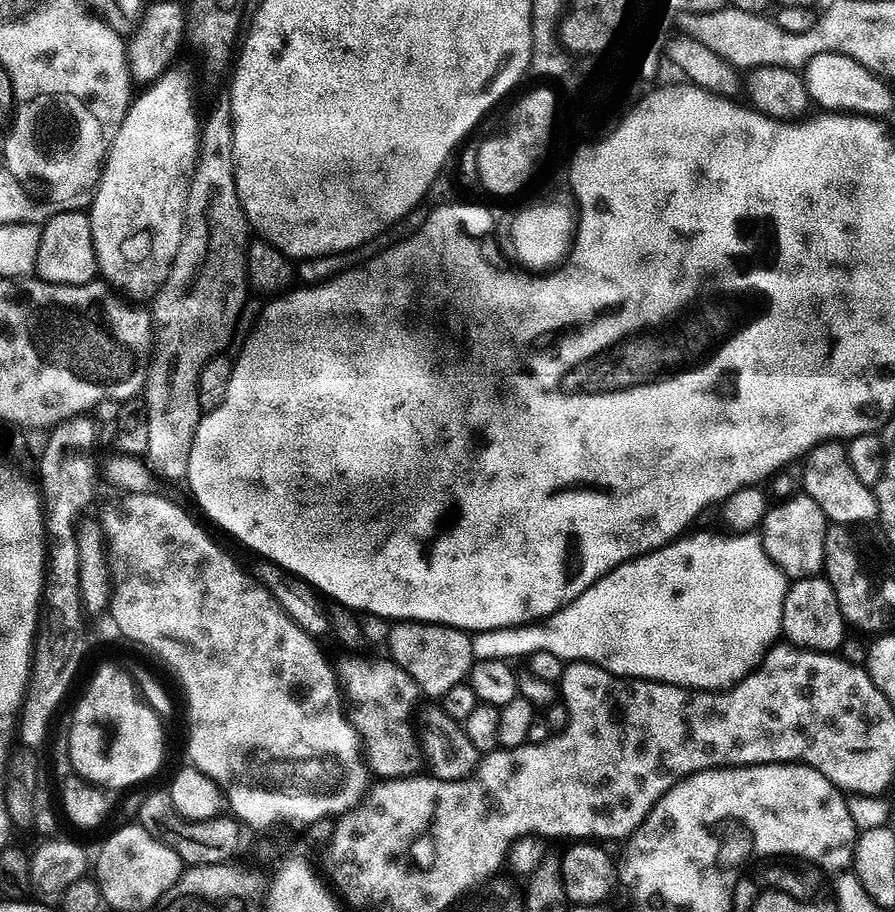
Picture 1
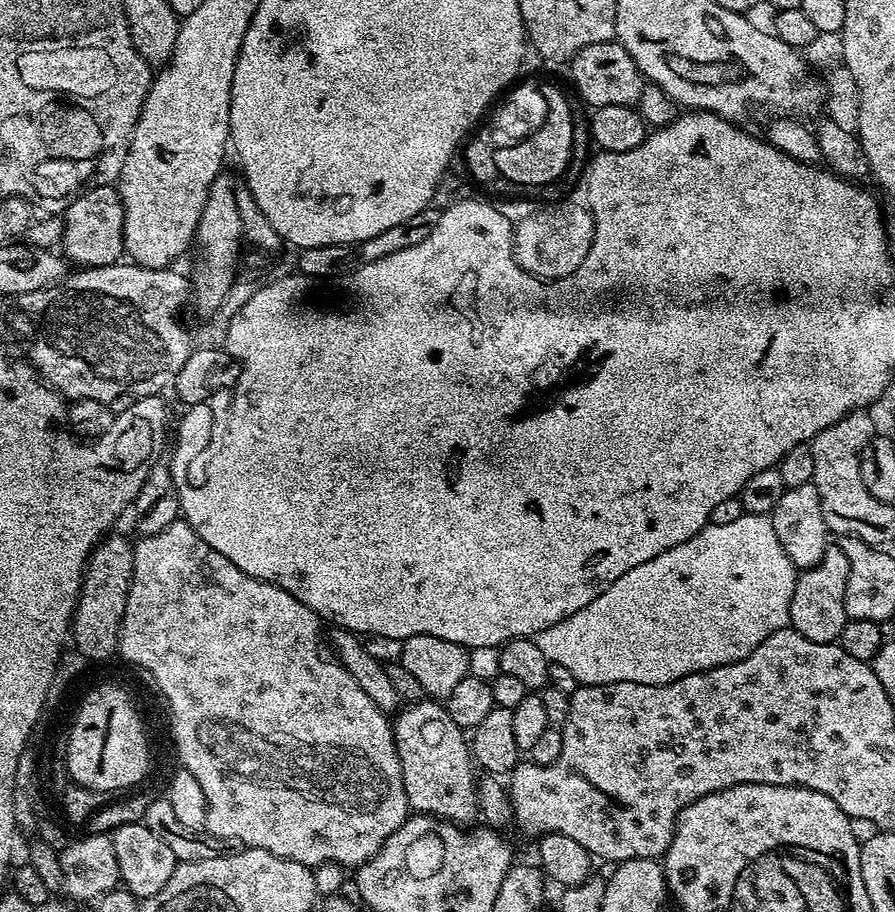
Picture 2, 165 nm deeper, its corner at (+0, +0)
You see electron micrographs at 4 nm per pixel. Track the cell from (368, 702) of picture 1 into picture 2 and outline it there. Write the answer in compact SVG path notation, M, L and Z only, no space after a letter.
M420 698L417 704L401 707L391 721L392 733L402 766L402 782L406 790L408 807L413 813L438 816L449 822L464 822L478 804L478 772L474 767L472 749L465 729L450 718L447 707L432 698Z

